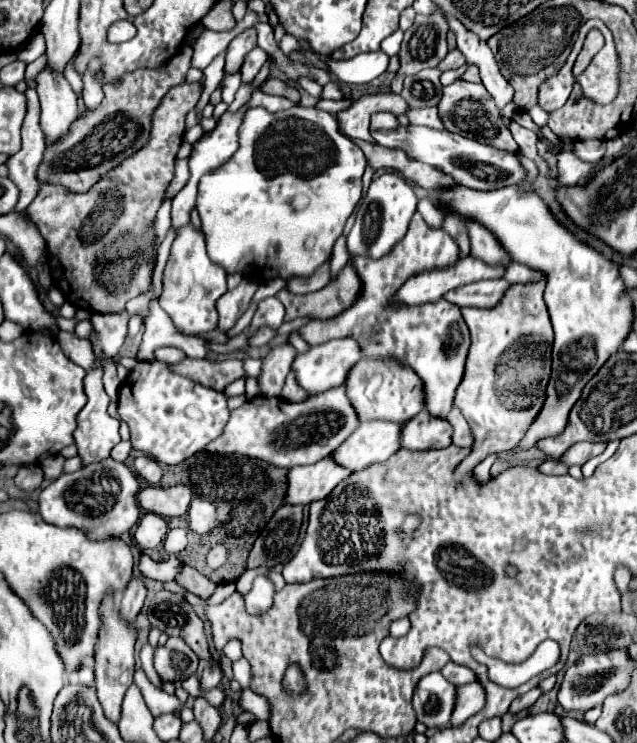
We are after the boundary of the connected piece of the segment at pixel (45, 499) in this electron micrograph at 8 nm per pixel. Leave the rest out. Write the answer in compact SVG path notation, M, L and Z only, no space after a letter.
M112 458L90 464L78 472L62 474L58 480L40 490L40 514L46 522L60 528L78 528L84 530L90 540L112 540L120 538L124 532L130 532L138 518L140 508L136 502L138 480L134 472Z

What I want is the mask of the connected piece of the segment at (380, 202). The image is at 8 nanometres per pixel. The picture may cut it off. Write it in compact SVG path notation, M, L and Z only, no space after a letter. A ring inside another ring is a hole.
M382 174L372 180L366 198L360 202L356 212L356 222L348 234L348 252L362 254L370 258L382 258L392 250L404 236L410 224L412 214L416 212L418 198L406 180L398 174Z

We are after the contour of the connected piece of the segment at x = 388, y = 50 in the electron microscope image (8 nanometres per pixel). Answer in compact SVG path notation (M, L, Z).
M396 30L394 34L390 34L384 42L382 42L382 46L380 46L380 50L384 52L384 54L388 54L388 56L396 56L398 54L398 50L400 50L400 42L402 42L402 30Z

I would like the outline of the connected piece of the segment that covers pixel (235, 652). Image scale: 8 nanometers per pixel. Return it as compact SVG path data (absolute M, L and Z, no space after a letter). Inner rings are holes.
M230 640L224 648L222 648L222 654L230 660L238 660L242 658L242 650L240 650L240 642L238 640Z

